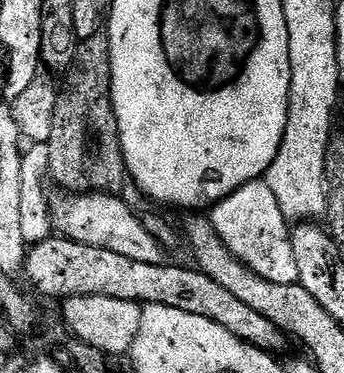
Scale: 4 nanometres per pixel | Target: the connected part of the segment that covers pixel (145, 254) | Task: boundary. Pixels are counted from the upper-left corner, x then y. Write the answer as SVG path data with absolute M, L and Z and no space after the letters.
M59 192L50 199L51 204L51 228L58 237L68 238L81 244L89 244L93 248L109 248L109 252L117 252L121 256L129 256L129 260L141 260L141 264L164 264L165 251L163 245L145 228L142 217L134 214L125 203L122 197L114 194L72 194L70 192Z

